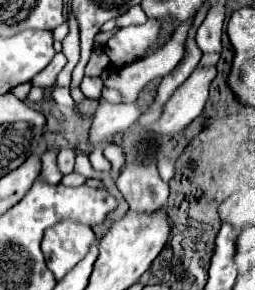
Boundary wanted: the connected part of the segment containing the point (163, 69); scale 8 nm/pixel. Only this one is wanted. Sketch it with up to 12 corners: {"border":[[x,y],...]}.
{"border":[[183,22],[173,40],[155,54],[125,66],[106,69],[105,86],[137,100],[153,78],[169,74],[183,58],[187,30]]}

